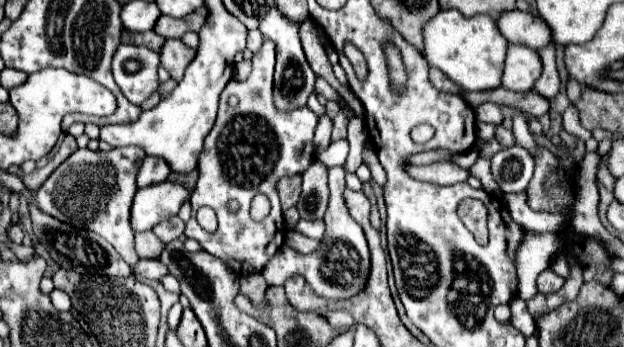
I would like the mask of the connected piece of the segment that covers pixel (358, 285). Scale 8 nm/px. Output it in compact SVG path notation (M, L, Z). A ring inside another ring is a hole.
M354 116L348 122L348 142L350 142L350 154L344 166L336 166L328 170L328 188L330 188L330 197L328 208L324 214L323 220L326 226L326 236L322 240L320 250L312 254L300 256L300 262L286 262L286 246L280 246L280 250L272 256L272 260L264 266L264 270L284 270L284 276L290 278L294 274L304 276L304 280L312 286L312 290L328 300L346 300L352 296L358 296L366 288L366 280L370 274L370 250L364 238L364 232L360 224L356 224L345 204L344 200L344 176L346 172L356 172L356 168L362 164L362 146L366 140L366 128L362 118Z

